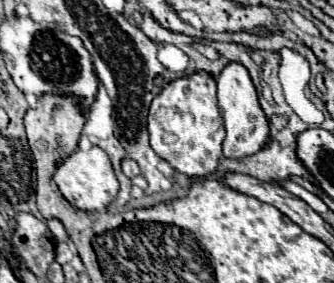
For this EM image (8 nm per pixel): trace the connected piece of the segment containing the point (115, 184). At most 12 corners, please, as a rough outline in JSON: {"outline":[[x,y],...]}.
{"outline":[[77,147],[53,181],[73,207],[105,211],[119,181],[105,151]]}

